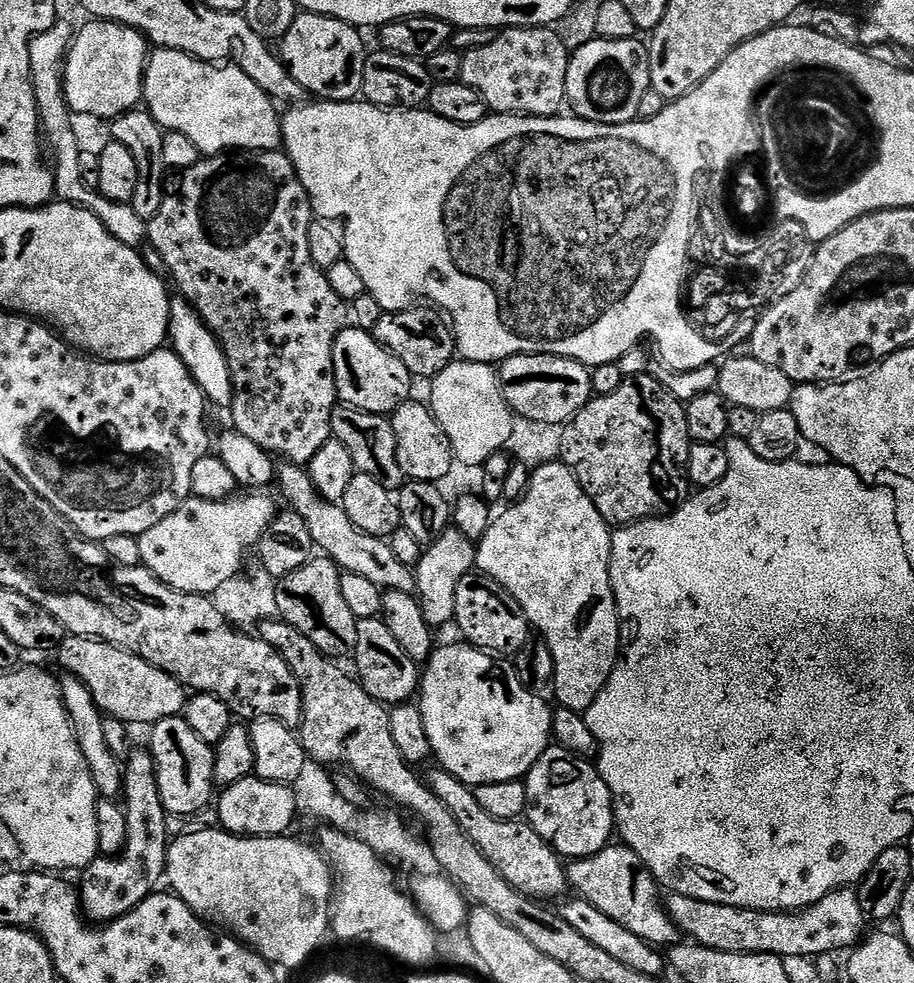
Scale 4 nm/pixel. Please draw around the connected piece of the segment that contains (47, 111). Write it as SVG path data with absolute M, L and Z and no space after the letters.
M57 19L50 30L38 34L30 42L30 78L34 86L34 98L40 115L40 126L43 137L56 151L56 164L54 163L54 175L56 178L56 196L61 201L76 205L77 208L90 210L126 246L139 249L148 239L148 221L142 219L132 208L131 204L119 204L110 202L101 194L99 188L84 181L84 172L80 169L80 136L72 125L74 113L69 108L64 97L64 62L68 59L68 50L74 39L74 28L64 21Z

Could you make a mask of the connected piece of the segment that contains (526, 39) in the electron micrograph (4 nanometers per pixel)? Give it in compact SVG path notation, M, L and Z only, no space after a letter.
M555 27L505 28L497 31L494 42L463 53L459 83L470 86L486 102L486 106L501 116L555 116L566 104L566 70L570 53L562 46Z

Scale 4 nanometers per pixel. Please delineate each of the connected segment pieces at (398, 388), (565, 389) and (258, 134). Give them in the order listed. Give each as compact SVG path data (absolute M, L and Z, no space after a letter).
M355 326L345 327L334 342L334 378L336 379L337 397L347 407L357 408L363 412L378 414L379 416L388 416L395 408L405 404L413 395L414 377L412 372L406 370L406 366L398 358L394 358L394 354L387 352L372 332L364 332Z
M521 354L499 365L500 389L517 417L565 425L593 399L592 374L579 360Z
M156 48L144 69L142 100L161 128L186 134L205 157L229 150L275 152L282 144L282 116L277 105L235 66L221 66L195 60L185 52Z

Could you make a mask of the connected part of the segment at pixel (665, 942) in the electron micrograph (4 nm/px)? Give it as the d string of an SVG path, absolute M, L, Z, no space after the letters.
M613 842L598 854L571 861L567 865L567 869L568 883L574 892L576 890L575 895L579 899L590 902L590 906L602 910L602 914L606 914L606 918L614 918L614 922L626 926L626 930L630 930L630 934L638 934L638 938L642 938L647 944L653 946L675 946L681 943L680 927L670 918L662 896L660 900L661 885L656 883L655 878L652 877L652 871L644 865L642 858L638 858L638 854L634 850L630 850L623 843Z

